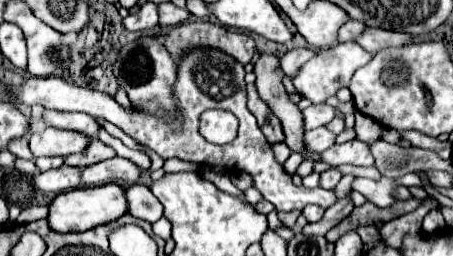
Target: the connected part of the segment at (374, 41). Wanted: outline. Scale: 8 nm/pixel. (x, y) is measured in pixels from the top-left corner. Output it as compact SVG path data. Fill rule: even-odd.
M367 29L357 43L361 43L363 49L377 53L387 47L403 47L413 43L413 37L409 33L399 33L399 31L385 31L385 29Z

